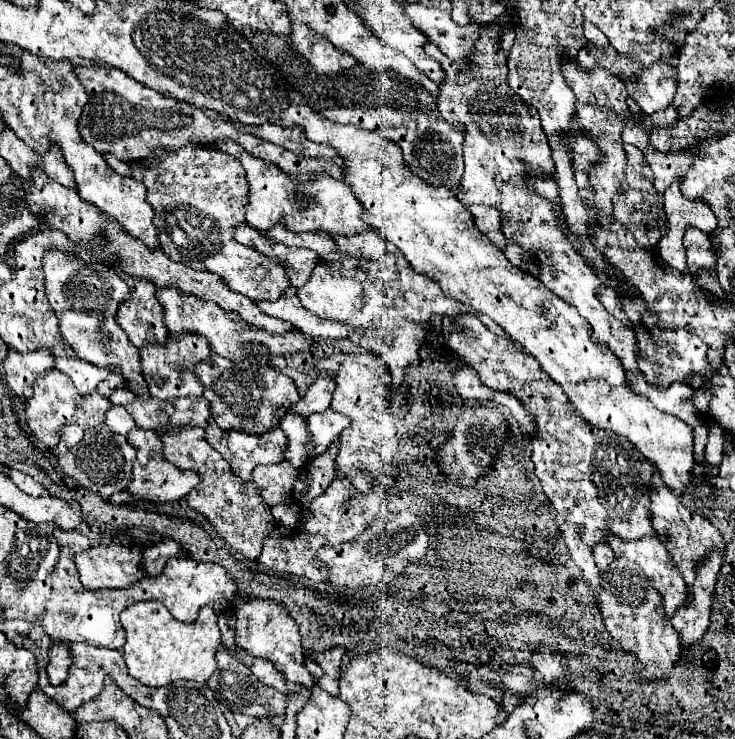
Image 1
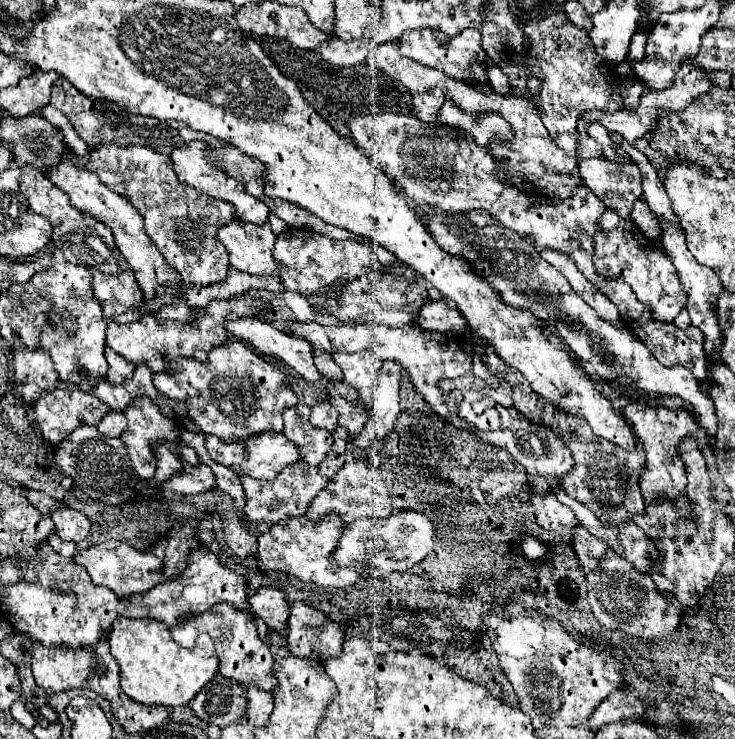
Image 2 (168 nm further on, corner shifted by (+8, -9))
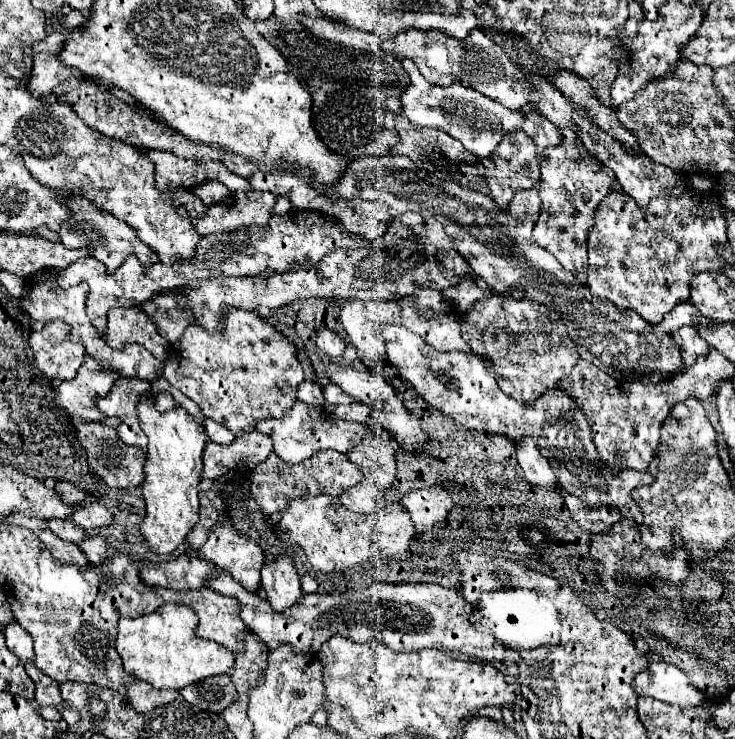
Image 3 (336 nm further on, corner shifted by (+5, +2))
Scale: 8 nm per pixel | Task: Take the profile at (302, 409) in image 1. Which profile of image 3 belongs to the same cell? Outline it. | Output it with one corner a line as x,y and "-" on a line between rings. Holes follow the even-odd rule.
321,330
317,334
315,342
317,342
317,348
323,350
331,358
341,358
343,352
345,352
345,342
331,330

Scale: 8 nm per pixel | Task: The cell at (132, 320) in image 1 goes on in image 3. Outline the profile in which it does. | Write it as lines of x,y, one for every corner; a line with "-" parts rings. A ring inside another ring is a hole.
72,197
67,200
66,204
71,208
71,220
67,220
67,224
61,224
61,228
59,228
59,238
61,238
63,246
91,248
91,256
97,258
99,262
103,262
107,272
115,272
119,268
119,264
123,264
123,260
131,254
135,254
144,267
160,261
158,255
149,246
145,246
137,234
131,234
131,226
127,222
121,222
119,218
115,218
111,212
97,207
85,198

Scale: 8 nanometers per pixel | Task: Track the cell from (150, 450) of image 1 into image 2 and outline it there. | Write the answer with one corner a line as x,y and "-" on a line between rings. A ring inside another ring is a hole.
186,465
182,469
182,475
174,475
162,485
164,491
176,491
182,495
196,495
212,491
214,487
216,487
216,477
208,465

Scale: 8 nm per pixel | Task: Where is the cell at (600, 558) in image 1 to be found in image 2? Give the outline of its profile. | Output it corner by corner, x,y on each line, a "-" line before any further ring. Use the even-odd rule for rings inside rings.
579,525
573,532
574,551
584,567
596,567
598,559
604,555
608,543
598,539

